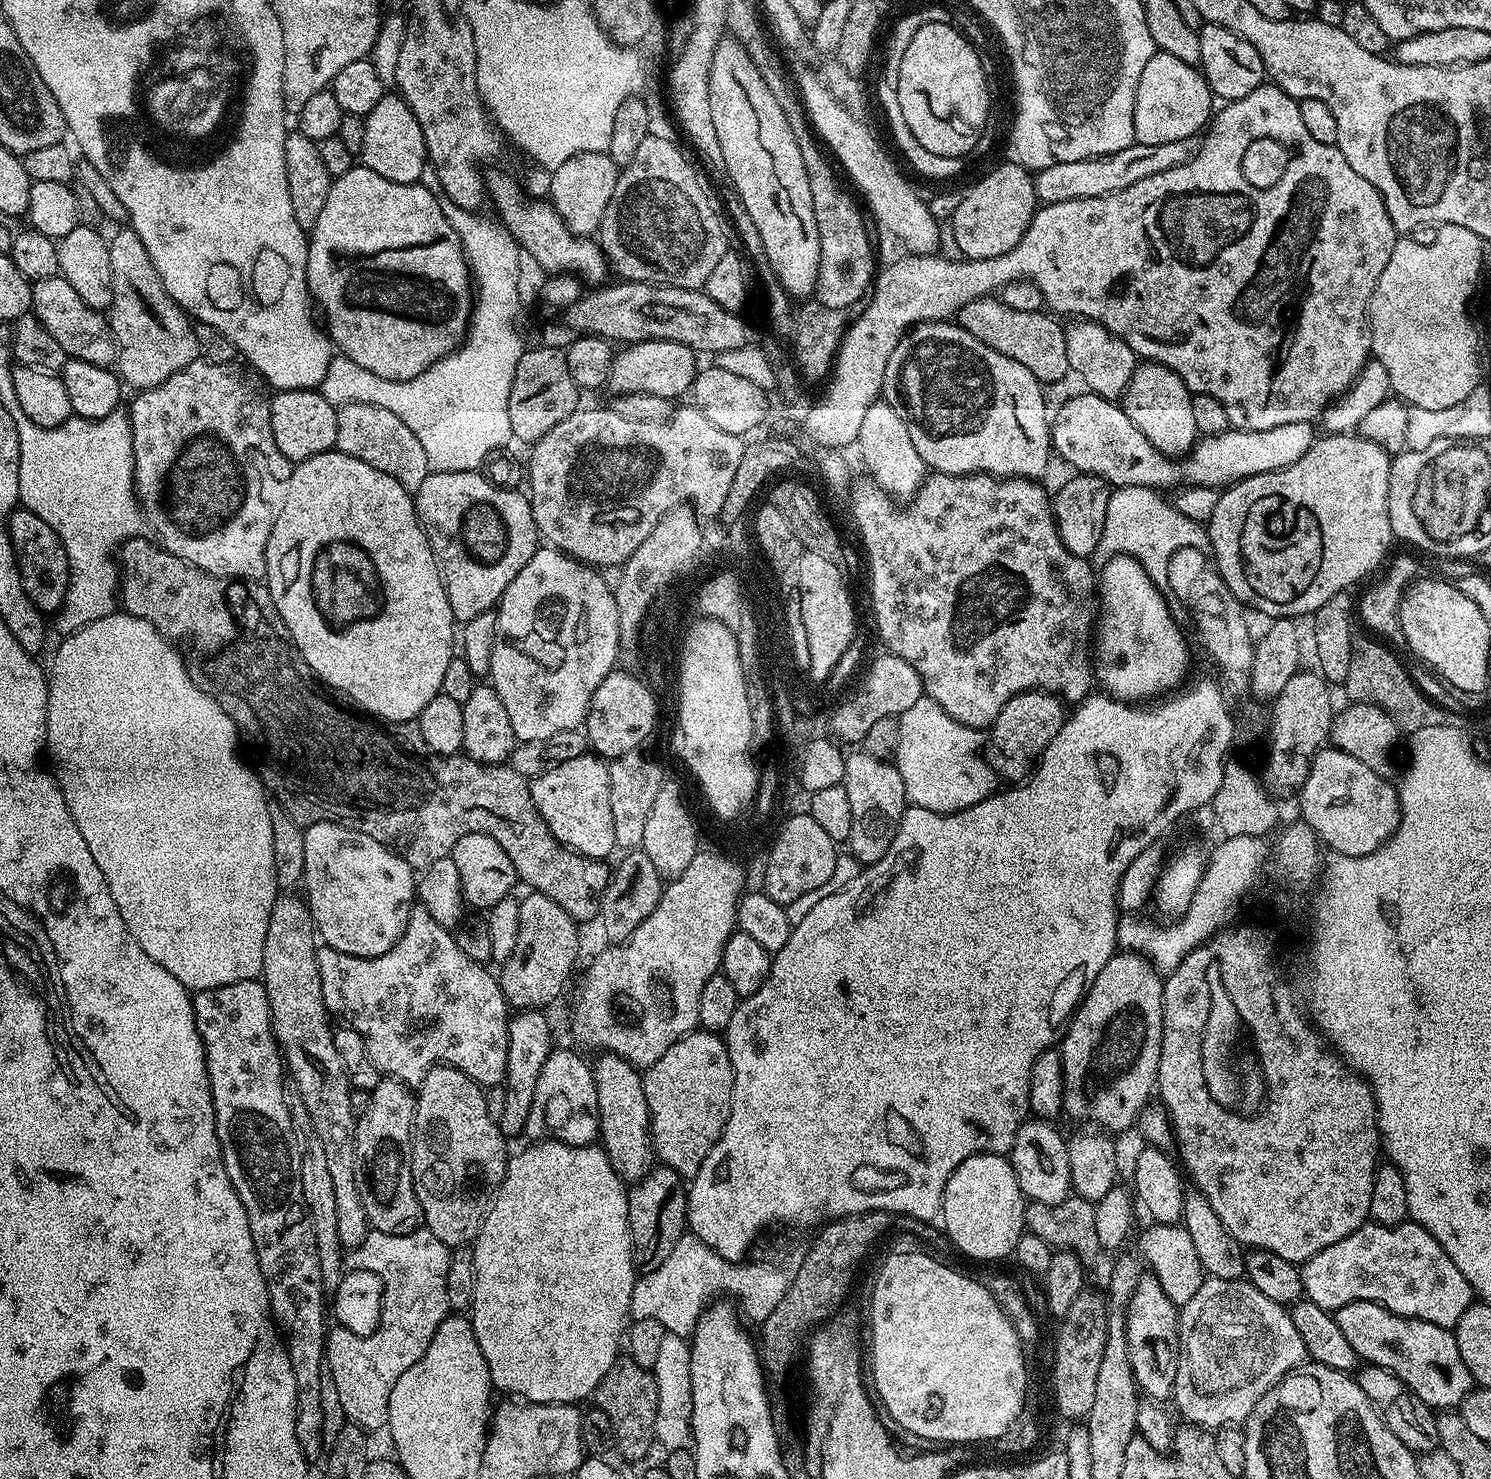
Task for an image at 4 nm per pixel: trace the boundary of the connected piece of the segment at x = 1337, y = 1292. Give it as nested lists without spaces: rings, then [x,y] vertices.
[[[1365,1222],[1357,1232],[1342,1238],[1342,1242],[1334,1242],[1334,1246],[1326,1246],[1326,1250],[1303,1261],[1300,1277],[1306,1299],[1331,1313],[1350,1302],[1369,1300],[1399,1316],[1425,1320],[1439,1328],[1452,1330],[1455,1329],[1458,1318],[1462,1318],[1465,1310],[1474,1303],[1470,1282],[1466,1282],[1462,1270],[1454,1266],[1454,1258],[1442,1250],[1430,1230],[1415,1222],[1396,1225]]]

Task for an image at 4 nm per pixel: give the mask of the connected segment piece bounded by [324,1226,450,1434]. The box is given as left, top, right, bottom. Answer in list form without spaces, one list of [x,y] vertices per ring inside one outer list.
[[[427,1227],[415,1228],[410,1234],[386,1234],[370,1230],[366,1238],[357,1248],[345,1255],[345,1269],[354,1271],[373,1271],[381,1276],[384,1283],[384,1301],[381,1310],[380,1325],[369,1336],[359,1336],[341,1326],[336,1326],[326,1336],[324,1354],[326,1372],[330,1377],[330,1388],[336,1391],[336,1400],[347,1419],[368,1434],[383,1429],[388,1423],[388,1407],[390,1394],[394,1394],[394,1386],[398,1386],[398,1378],[414,1366],[426,1354],[426,1346],[430,1346],[430,1338],[434,1338],[434,1330],[450,1314],[446,1298],[446,1270],[448,1269],[448,1249],[441,1240]]]

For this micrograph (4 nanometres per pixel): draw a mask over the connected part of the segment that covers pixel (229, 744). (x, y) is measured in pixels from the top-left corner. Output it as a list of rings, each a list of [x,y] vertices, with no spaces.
[[[117,610],[111,612],[108,616],[90,622],[85,628],[79,628],[77,632],[65,635],[61,640],[64,641],[56,648],[56,657],[52,660],[52,669],[49,667],[46,672],[48,677],[48,738],[46,752],[47,755],[52,755],[52,764],[56,767],[54,779],[66,798],[66,806],[74,818],[74,826],[78,826],[82,838],[86,838],[86,846],[90,846],[90,854],[94,854],[94,862],[98,862],[98,870],[102,870],[102,878],[106,878],[106,886],[114,898],[114,906],[118,906],[118,914],[122,914],[122,922],[126,926],[126,930],[130,930],[130,934],[138,942],[138,946],[142,946],[142,950],[146,950],[146,954],[150,954],[150,958],[154,958],[154,962],[158,962],[158,966],[162,966],[162,970],[170,970],[170,974],[174,974],[174,978],[178,978],[178,982],[182,982],[182,986],[193,993],[201,992],[207,988],[217,988],[234,982],[242,982],[243,980],[257,979],[262,973],[262,950],[266,942],[266,926],[278,895],[276,875],[274,874],[274,826],[270,822],[269,797],[264,796],[266,788],[261,777],[257,773],[255,776],[240,761],[240,756],[236,753],[236,736],[238,737],[236,723],[229,718],[226,710],[218,701],[201,692],[200,687],[190,678],[189,665],[181,653],[179,656],[172,649],[175,648],[173,641],[164,636],[150,621],[142,616],[131,616],[129,612]]]

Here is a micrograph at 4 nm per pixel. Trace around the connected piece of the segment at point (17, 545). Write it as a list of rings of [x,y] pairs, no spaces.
[[[17,507],[8,517],[8,533],[14,546],[16,565],[22,574],[22,586],[26,586],[26,594],[45,614],[55,614],[64,606],[68,589],[68,555],[54,530],[38,518],[29,508]]]

